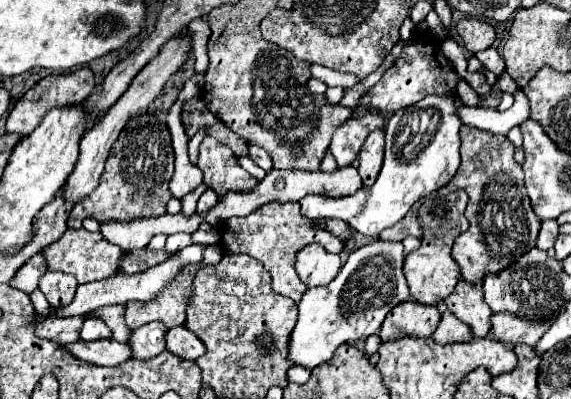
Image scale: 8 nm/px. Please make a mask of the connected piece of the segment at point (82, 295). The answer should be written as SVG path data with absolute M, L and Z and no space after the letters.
M192 244L180 252L176 252L176 256L172 256L168 262L162 262L158 266L152 266L148 268L146 272L142 274L134 274L134 276L128 276L128 274L114 274L112 278L104 278L100 282L86 282L86 284L80 284L78 290L76 290L76 296L74 300L68 304L68 306L60 306L60 308L54 308L54 314L60 316L60 318L68 318L68 316L86 316L90 312L94 312L96 308L102 308L102 306L108 306L108 304L126 304L130 300L140 300L140 302L146 302L146 300L152 300L168 282L172 282L172 278L180 272L182 266L186 264L194 264L194 262L202 262L202 252L204 248L198 246L198 244Z

